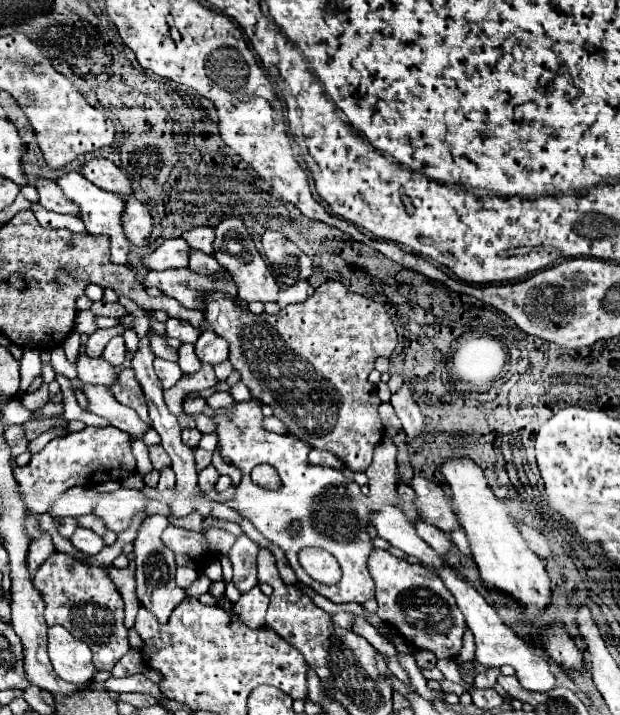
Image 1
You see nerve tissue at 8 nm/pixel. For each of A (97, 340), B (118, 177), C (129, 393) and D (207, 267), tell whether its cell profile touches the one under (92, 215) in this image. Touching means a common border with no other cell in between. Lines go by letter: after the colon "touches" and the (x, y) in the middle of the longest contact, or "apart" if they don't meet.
A: apart
B: touches (100, 187)
C: apart
D: apart

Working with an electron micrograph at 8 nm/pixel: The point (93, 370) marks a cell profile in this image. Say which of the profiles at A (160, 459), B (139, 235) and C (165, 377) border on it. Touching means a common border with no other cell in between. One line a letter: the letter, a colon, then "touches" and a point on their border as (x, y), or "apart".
A: apart
B: apart
C: apart

